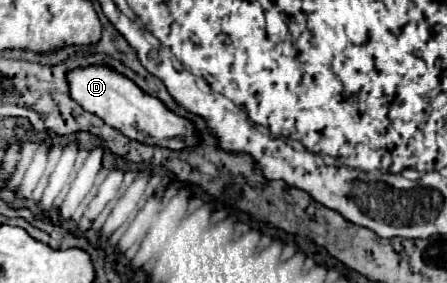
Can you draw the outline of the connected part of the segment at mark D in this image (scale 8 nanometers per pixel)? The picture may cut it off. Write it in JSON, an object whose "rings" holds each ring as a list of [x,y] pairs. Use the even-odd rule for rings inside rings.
{"rings":[[[91,64],[85,68],[75,68],[67,72],[67,84],[71,98],[87,112],[97,114],[105,124],[113,126],[121,134],[141,144],[165,146],[171,150],[195,148],[199,144],[199,134],[195,124],[173,110],[169,110],[159,98],[143,92],[133,80],[119,74],[105,64]]]}

